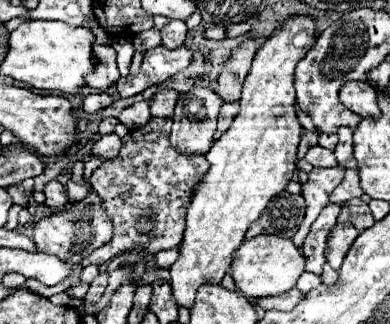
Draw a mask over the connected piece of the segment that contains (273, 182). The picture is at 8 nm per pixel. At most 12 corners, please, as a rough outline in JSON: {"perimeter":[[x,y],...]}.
{"perimeter":[[315,22],[259,48],[239,114],[205,154],[173,300],[221,284],[251,222],[293,180],[293,72]]}

